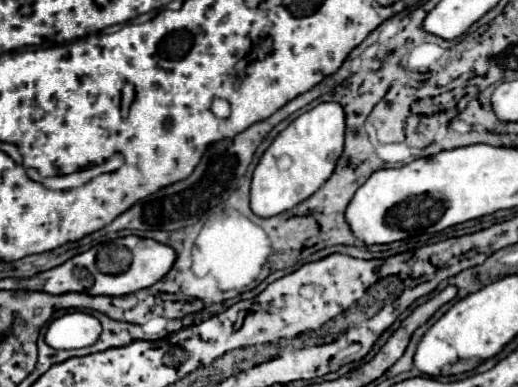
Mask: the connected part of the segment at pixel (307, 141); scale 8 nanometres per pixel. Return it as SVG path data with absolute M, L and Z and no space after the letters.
M319 103L305 111L287 129L283 129L271 147L263 153L253 171L251 209L259 217L273 217L293 209L311 197L335 171L345 143L345 111L339 103Z

